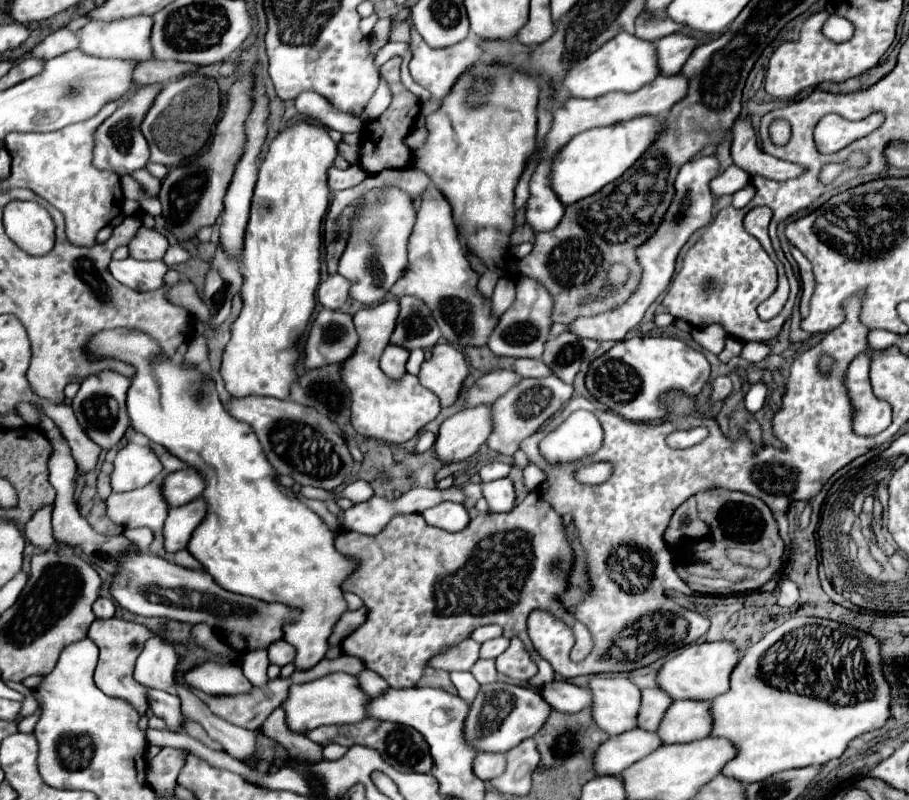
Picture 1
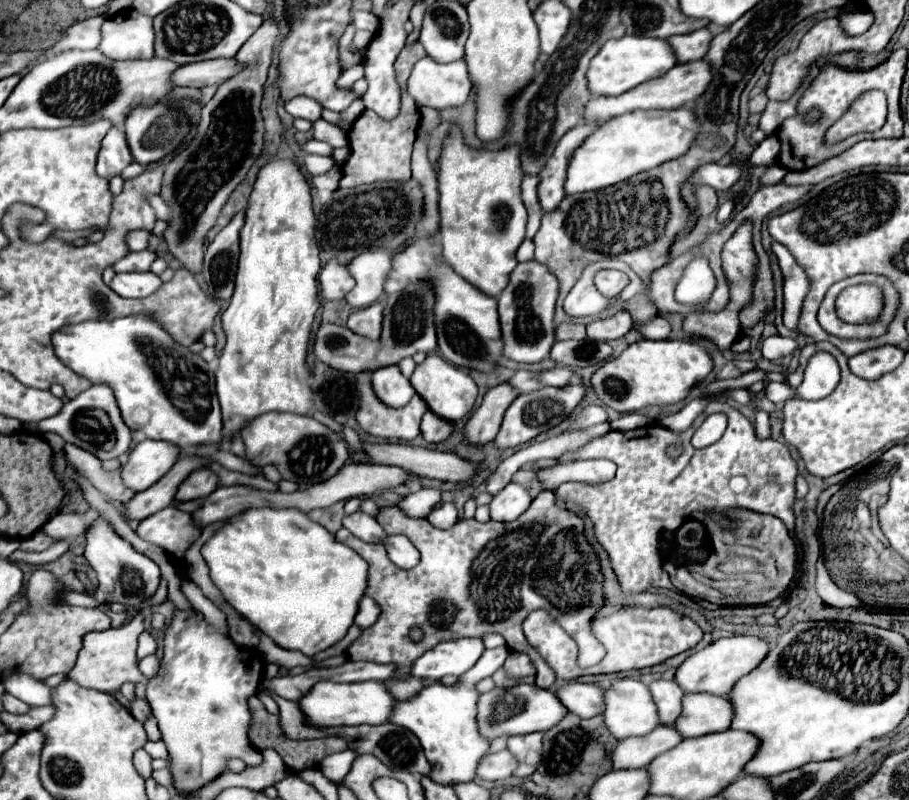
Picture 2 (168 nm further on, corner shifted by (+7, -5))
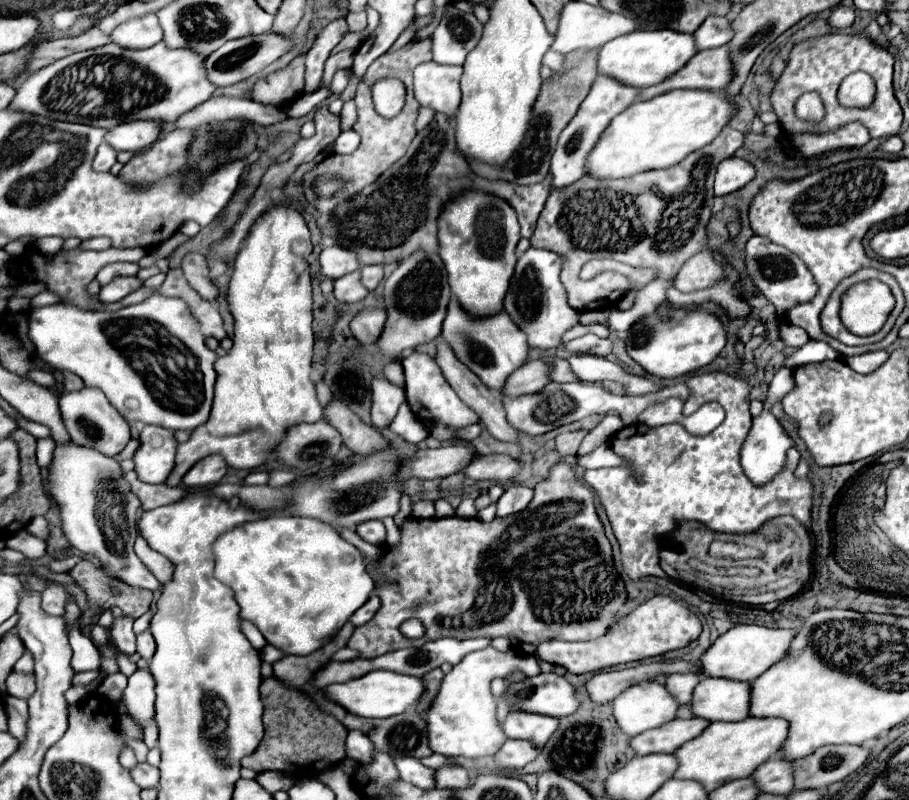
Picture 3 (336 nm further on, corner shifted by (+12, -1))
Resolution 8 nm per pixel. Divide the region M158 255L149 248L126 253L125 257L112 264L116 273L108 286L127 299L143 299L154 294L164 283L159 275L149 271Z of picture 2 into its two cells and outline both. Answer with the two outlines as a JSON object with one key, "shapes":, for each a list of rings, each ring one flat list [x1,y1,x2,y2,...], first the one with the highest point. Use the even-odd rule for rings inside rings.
{"shapes":[[[149,248,141,251,130,251,117,263,112,264,112,268,116,273,146,272,149,271,158,255,159,253,156,254,153,250,149,250]],[[120,272,115,273,111,283,113,292,122,298,143,299,154,294,164,282,153,272]]]}

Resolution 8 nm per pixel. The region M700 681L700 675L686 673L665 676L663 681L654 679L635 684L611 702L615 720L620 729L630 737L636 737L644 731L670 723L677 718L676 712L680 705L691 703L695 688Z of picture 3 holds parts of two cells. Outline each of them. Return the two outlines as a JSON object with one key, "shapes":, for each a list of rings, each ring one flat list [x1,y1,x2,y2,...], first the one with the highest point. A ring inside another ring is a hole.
{"shapes":[[[693,673,676,674,663,678,666,689,674,695,680,705,691,703,695,688,700,681,701,676,693,675]],[[657,679,631,686,611,703,616,722,630,737,636,737,644,731,670,723,677,718,676,712,680,706,679,701,666,689,665,683]]]}

